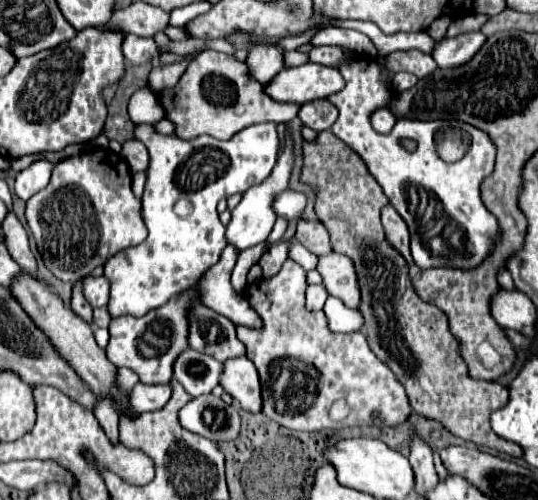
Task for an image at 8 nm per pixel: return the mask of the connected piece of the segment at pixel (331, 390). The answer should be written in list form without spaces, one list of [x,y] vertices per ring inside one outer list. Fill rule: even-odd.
[[[286,260],[280,268],[280,272],[272,278],[261,279],[248,284],[248,290],[244,290],[244,298],[248,304],[256,310],[256,314],[262,318],[262,328],[248,328],[248,326],[236,326],[236,336],[246,346],[246,356],[254,362],[260,384],[262,384],[262,414],[276,420],[284,428],[290,430],[342,430],[346,426],[398,426],[408,420],[412,414],[412,408],[408,404],[408,396],[404,386],[396,380],[392,370],[376,358],[376,354],[370,350],[366,338],[362,332],[350,332],[350,334],[336,334],[328,328],[324,312],[308,312],[305,308],[305,293],[308,287],[306,272],[292,260]],[[278,366],[278,374],[272,372],[272,368]],[[284,366],[300,366],[294,374],[310,374],[314,368],[314,378],[308,376],[308,382],[292,382],[294,376],[284,382]],[[342,408],[340,414],[336,410]]]

